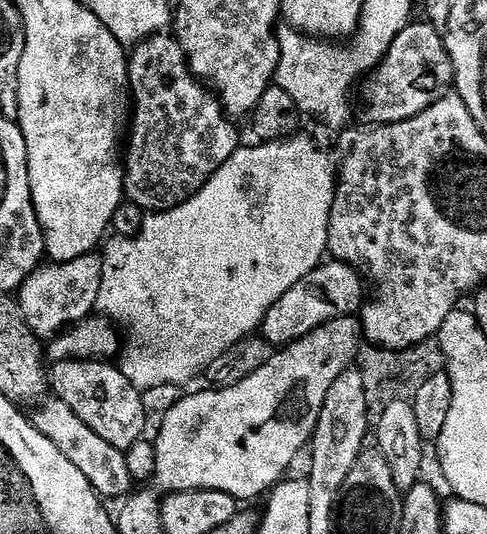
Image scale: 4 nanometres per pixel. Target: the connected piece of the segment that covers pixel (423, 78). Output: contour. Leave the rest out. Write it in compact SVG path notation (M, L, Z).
M412 20L404 31L399 32L388 54L367 75L366 81L365 116L376 126L389 126L426 112L426 108L450 93L456 77L450 52L446 52L446 44L436 27L427 20Z

